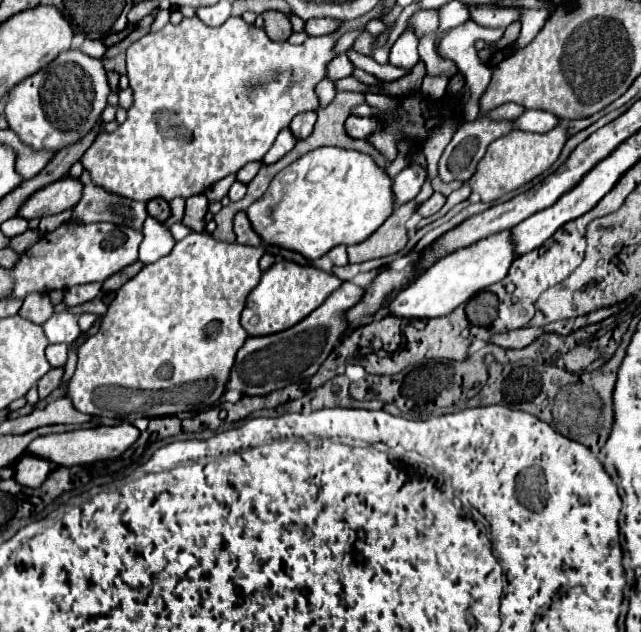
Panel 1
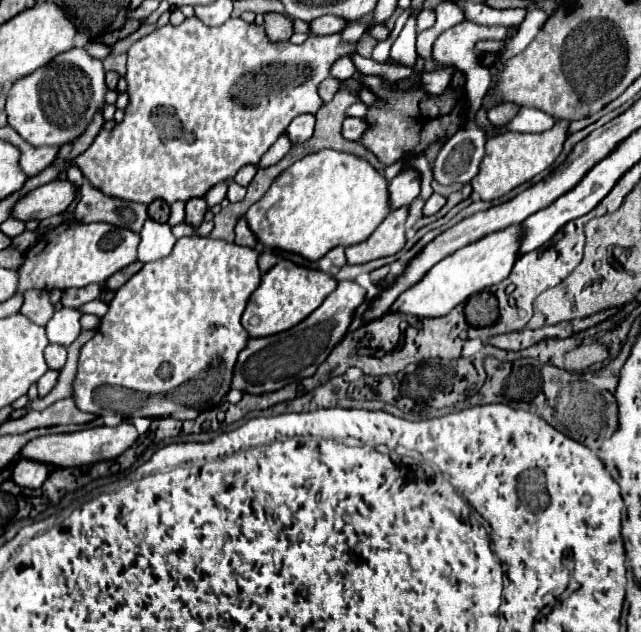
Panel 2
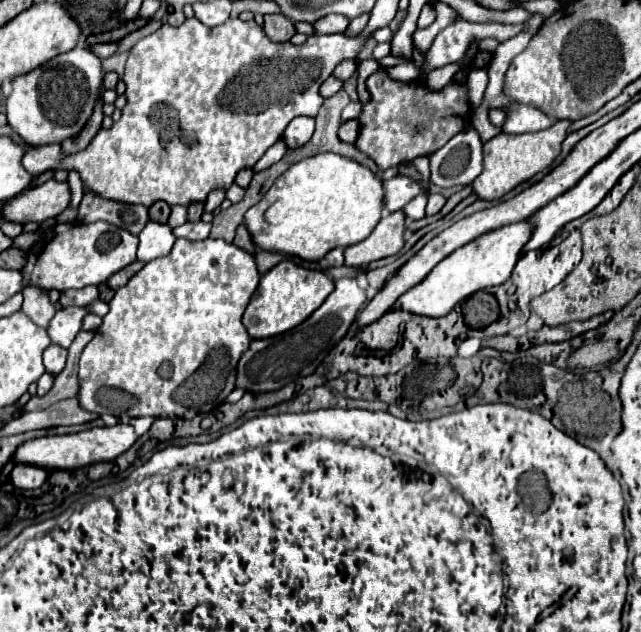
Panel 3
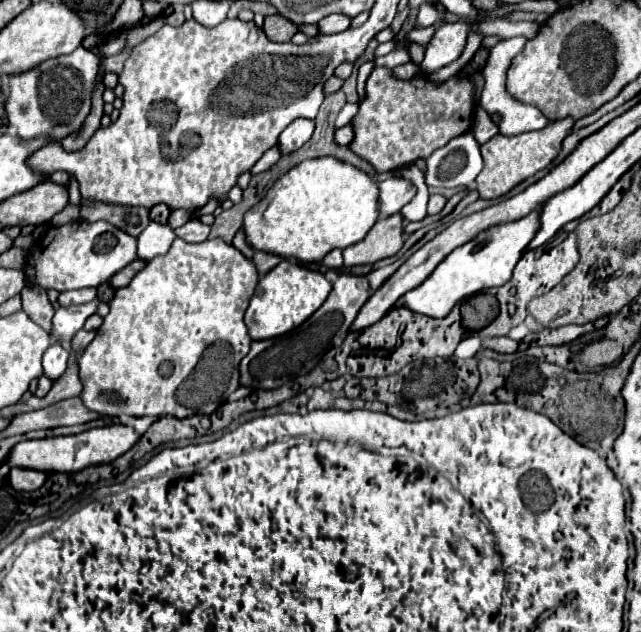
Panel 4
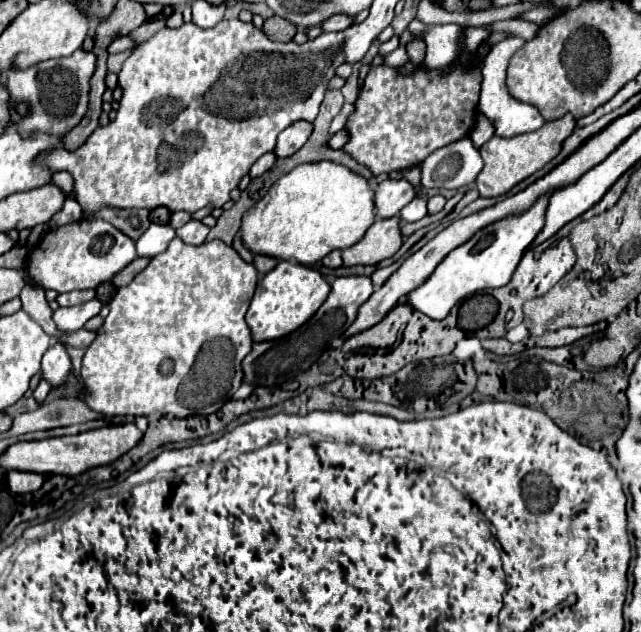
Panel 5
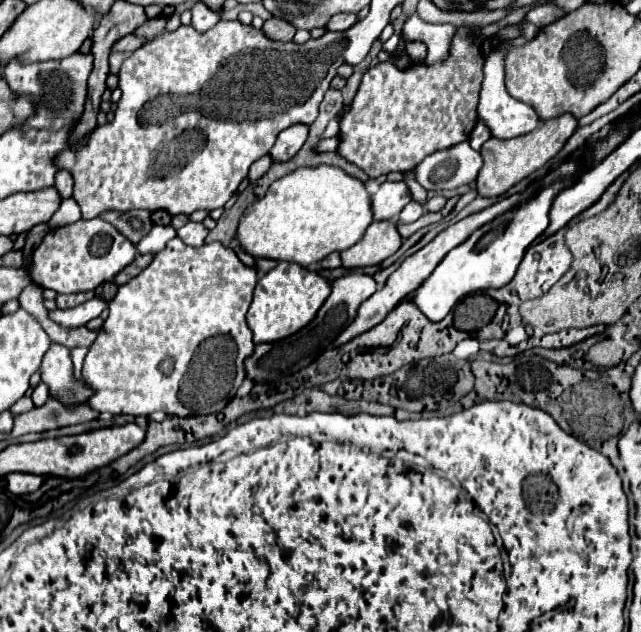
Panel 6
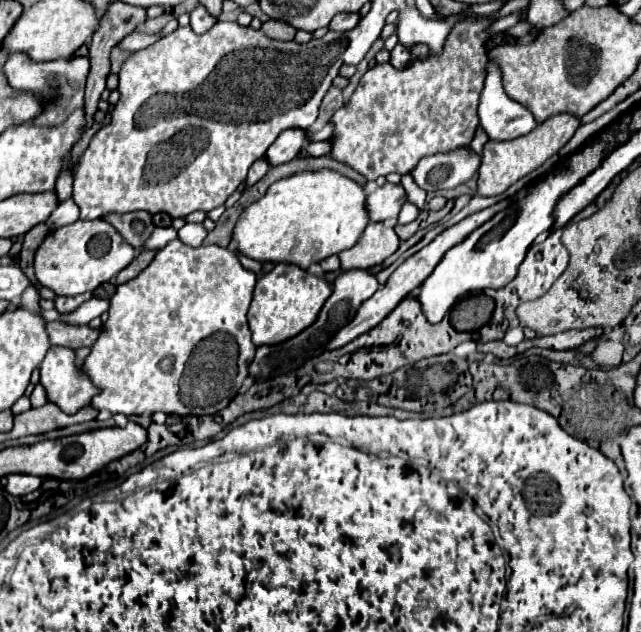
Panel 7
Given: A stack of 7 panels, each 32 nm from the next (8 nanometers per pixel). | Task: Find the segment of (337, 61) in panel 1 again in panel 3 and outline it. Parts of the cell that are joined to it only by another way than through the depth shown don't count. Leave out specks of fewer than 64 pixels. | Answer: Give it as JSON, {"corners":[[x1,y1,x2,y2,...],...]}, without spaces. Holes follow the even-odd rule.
{"corners":[[342,60,336,68,334,68,334,72,332,72,336,78,340,78,340,80,348,80,348,78,352,78,352,60]]}

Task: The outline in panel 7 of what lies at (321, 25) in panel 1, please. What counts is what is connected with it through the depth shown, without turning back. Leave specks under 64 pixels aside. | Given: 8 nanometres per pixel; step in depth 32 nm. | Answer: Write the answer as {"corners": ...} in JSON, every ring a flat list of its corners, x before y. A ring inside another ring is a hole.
{"corners":[[340,13,340,16,334,16,332,22,328,24,330,30,352,30,360,21,359,13]]}

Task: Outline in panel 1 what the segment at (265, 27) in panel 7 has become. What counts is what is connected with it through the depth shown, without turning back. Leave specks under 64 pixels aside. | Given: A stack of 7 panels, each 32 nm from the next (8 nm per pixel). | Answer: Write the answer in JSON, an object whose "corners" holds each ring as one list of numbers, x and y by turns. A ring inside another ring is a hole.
{"corners":[[266,10,262,14,264,18,264,32,268,34,268,38,272,40,286,40,292,34,292,26,286,14,278,12,278,10]]}

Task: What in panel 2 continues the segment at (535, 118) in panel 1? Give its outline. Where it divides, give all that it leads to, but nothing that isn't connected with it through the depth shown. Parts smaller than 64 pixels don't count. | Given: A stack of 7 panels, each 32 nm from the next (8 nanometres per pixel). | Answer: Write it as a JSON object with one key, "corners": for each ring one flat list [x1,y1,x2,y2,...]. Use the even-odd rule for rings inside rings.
{"corners":[[522,108,516,118,508,122,508,130,512,132,544,132,556,124,552,116,540,112,536,108]]}

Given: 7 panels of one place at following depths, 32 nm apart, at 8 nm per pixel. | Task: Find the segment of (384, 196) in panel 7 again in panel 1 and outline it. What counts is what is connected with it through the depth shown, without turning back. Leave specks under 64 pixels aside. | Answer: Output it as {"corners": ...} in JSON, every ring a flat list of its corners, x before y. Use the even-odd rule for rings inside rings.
{"corners":[[410,162,396,178,394,178,394,194,396,194,396,204,404,204,404,202,410,202,422,188,426,180,426,168,416,164,416,162]]}

